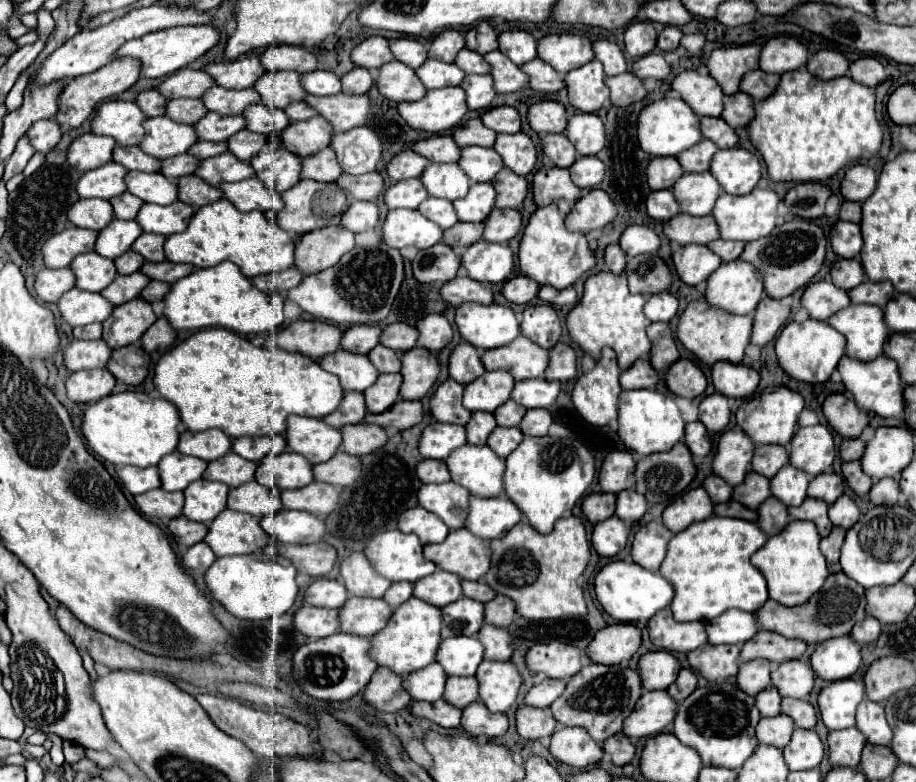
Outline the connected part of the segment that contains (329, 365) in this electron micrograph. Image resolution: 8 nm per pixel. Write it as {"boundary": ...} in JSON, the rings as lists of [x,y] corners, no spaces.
{"boundary":[[[342,348],[338,352],[332,352],[324,358],[320,358],[320,366],[340,378],[340,384],[344,390],[364,392],[370,388],[380,372],[376,372],[374,364],[368,360],[368,356],[344,352]]]}

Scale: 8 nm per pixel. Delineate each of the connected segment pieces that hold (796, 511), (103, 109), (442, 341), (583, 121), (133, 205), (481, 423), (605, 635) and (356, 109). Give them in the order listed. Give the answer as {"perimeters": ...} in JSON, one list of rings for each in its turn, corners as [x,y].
{"perimeters":[[[[806,498],[802,506],[788,508],[788,512],[790,512],[792,520],[810,520],[810,522],[814,522],[822,538],[832,532],[834,524],[828,518],[828,504],[824,504],[824,500]]],[[[108,100],[98,108],[92,120],[92,132],[112,136],[120,146],[134,146],[144,140],[144,118],[136,102]]],[[[428,314],[416,324],[420,332],[420,346],[424,346],[430,352],[438,352],[452,340],[452,326],[442,314]]],[[[574,114],[568,120],[568,138],[580,156],[598,154],[604,148],[604,124],[596,114]]],[[[124,192],[122,196],[112,198],[110,204],[114,208],[116,218],[120,218],[120,220],[134,220],[136,212],[140,212],[140,208],[142,208],[144,202],[140,198],[136,198],[136,196],[132,196],[130,192]]],[[[472,412],[470,422],[466,424],[466,440],[468,444],[486,444],[488,436],[496,428],[496,420],[490,412]]],[[[614,624],[600,630],[586,654],[596,664],[616,666],[628,662],[642,644],[642,632],[634,624]]],[[[334,94],[334,96],[306,96],[306,102],[324,116],[336,132],[346,132],[368,122],[368,108],[372,100],[368,94]]]]}

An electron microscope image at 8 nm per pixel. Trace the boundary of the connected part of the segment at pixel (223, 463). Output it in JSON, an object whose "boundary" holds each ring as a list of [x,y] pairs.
{"boundary":[[[228,452],[226,456],[208,464],[204,478],[218,480],[218,482],[228,484],[230,488],[236,488],[244,482],[252,482],[256,468],[258,468],[256,462],[244,460],[242,456],[236,456],[236,452]]]}

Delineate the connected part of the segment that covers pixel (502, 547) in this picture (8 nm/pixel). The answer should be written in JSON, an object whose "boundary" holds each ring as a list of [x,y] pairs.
{"boundary":[[[560,518],[546,536],[536,532],[530,524],[520,522],[504,538],[494,540],[494,544],[492,566],[484,580],[498,594],[512,598],[520,616],[528,620],[546,620],[588,614],[578,578],[590,562],[590,544],[580,518]]]}

